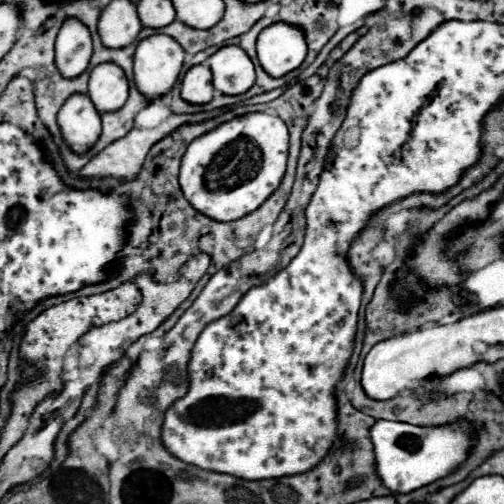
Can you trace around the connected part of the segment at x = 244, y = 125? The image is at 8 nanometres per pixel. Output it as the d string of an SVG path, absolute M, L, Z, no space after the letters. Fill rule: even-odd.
M252 112L202 134L188 146L180 166L180 186L194 210L212 220L230 222L258 210L264 204L264 200L280 186L287 161L286 124L274 114Z

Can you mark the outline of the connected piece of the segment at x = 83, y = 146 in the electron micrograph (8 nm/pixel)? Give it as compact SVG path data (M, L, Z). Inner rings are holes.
M70 96L58 112L64 142L74 154L86 154L100 136L100 114L88 96Z

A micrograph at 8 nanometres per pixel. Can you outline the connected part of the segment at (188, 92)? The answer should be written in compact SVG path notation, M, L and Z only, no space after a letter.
M206 64L190 68L180 82L180 96L188 104L208 104L212 100L212 72Z

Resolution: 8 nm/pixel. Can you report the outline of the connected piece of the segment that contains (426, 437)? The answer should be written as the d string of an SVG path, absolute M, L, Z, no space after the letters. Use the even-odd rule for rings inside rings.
M378 420L370 428L370 440L374 446L376 476L392 494L408 494L438 478L444 478L464 462L474 442L474 426L468 422L456 422L448 426L422 428L412 424Z

